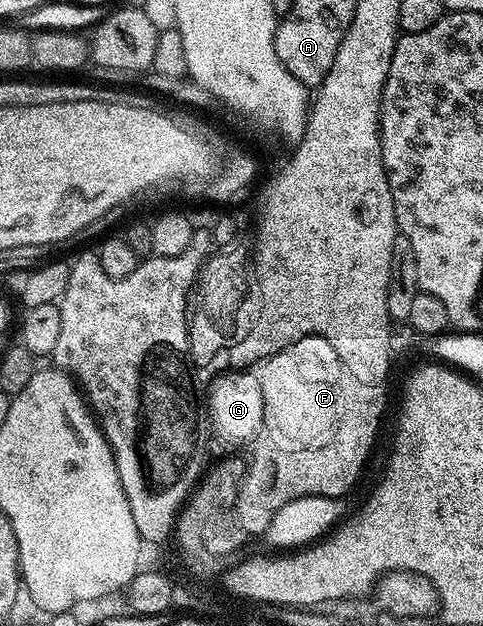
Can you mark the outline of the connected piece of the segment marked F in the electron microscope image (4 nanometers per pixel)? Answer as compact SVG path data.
M309 334L296 340L287 354L276 352L261 367L263 428L234 503L247 535L265 535L276 512L298 497L349 495L350 485L363 473L358 469L362 454L371 457L366 442L371 442L370 434L379 437L384 422L378 415L378 394L355 381L336 354L328 340Z

